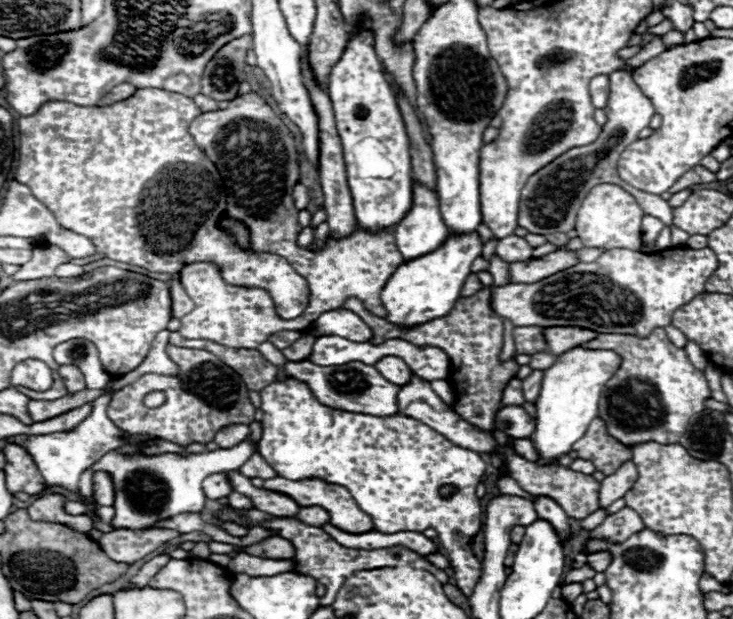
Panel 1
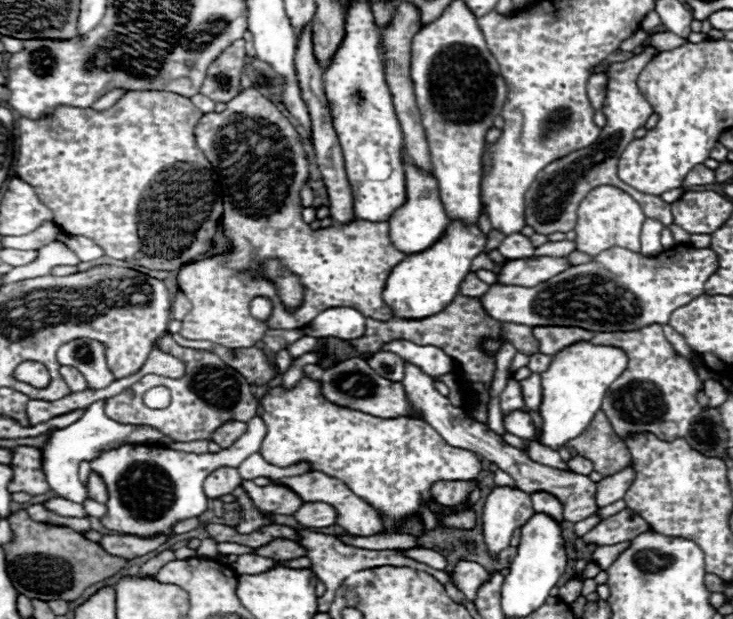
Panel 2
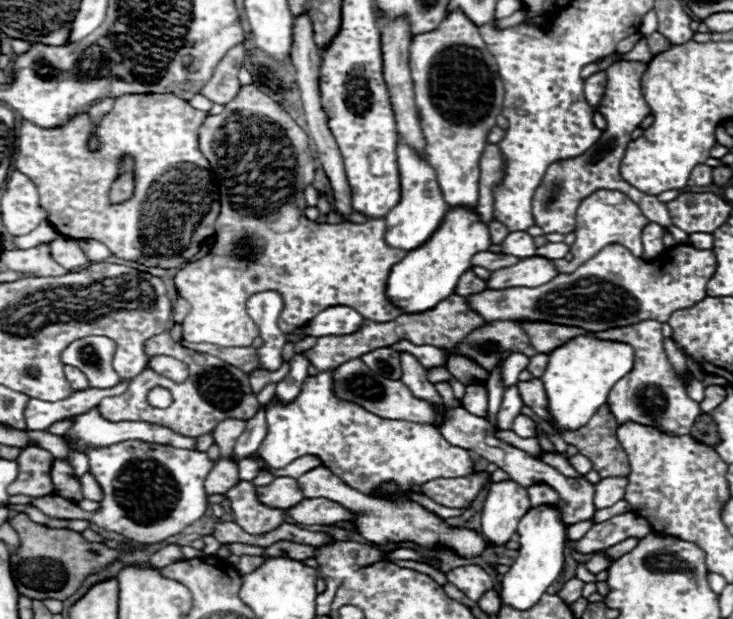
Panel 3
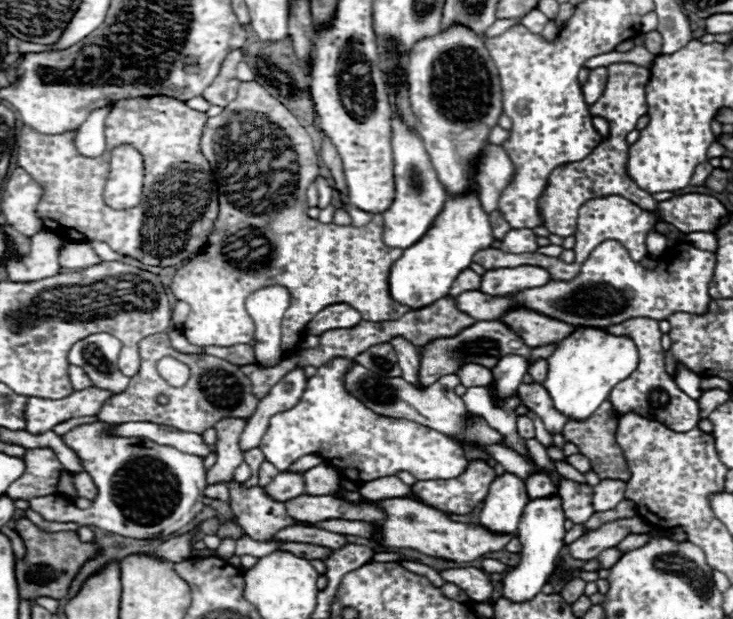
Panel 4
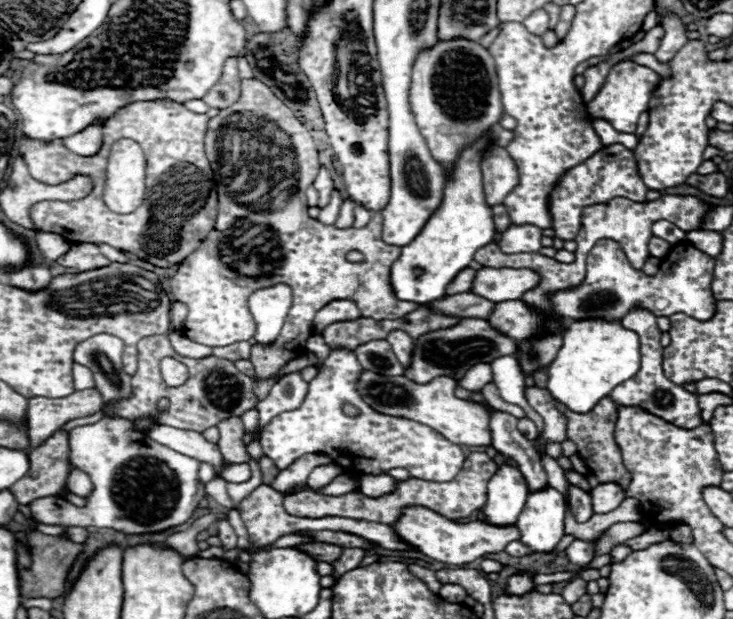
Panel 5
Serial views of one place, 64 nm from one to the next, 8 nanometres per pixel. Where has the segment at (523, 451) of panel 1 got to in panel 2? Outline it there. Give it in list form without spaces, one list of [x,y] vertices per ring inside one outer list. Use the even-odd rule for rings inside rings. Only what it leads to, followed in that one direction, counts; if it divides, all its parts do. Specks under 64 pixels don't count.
[[[532,440],[524,452],[526,452],[534,462],[540,462],[540,464],[546,464],[546,466],[552,466],[552,468],[560,468],[560,470],[568,470],[568,464],[558,456],[558,452],[540,446],[536,440]]]

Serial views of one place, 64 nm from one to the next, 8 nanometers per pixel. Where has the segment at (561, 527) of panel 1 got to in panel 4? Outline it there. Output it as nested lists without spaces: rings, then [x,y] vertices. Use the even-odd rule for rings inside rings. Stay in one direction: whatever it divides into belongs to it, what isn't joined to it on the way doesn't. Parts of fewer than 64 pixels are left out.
[[[542,472],[540,474],[532,474],[532,478],[528,478],[526,490],[528,490],[530,498],[550,498],[550,496],[556,494],[556,486]]]

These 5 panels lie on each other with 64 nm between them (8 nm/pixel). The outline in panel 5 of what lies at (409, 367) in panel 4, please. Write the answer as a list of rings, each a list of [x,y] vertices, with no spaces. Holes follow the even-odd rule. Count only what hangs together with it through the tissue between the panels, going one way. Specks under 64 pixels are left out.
[[[394,330],[386,340],[390,342],[398,362],[402,364],[402,368],[408,368],[410,366],[410,358],[412,358],[412,350],[414,350],[412,338],[406,332],[402,332],[402,330]]]

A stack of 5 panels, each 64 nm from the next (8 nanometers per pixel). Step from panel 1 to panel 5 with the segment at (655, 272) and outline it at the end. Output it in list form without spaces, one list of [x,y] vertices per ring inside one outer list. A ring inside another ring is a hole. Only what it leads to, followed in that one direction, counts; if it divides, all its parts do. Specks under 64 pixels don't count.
[[[600,240],[588,254],[586,278],[580,286],[558,290],[550,296],[552,312],[566,320],[590,320],[602,318],[606,322],[622,320],[634,306],[648,310],[654,316],[670,316],[684,312],[696,320],[708,320],[714,316],[714,298],[710,282],[714,278],[714,258],[694,248],[690,242],[680,242],[670,248],[662,258],[654,276],[646,276],[636,270],[624,250],[614,240]],[[462,292],[456,296],[446,296],[440,302],[432,302],[432,306],[436,306],[436,310],[442,314],[488,320],[488,316],[496,308],[496,302],[488,302],[488,300],[484,300],[472,292]]]

